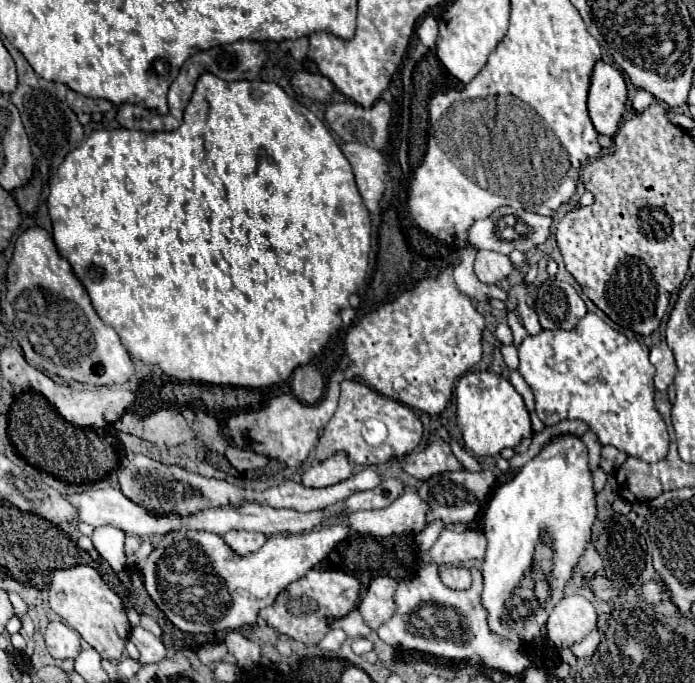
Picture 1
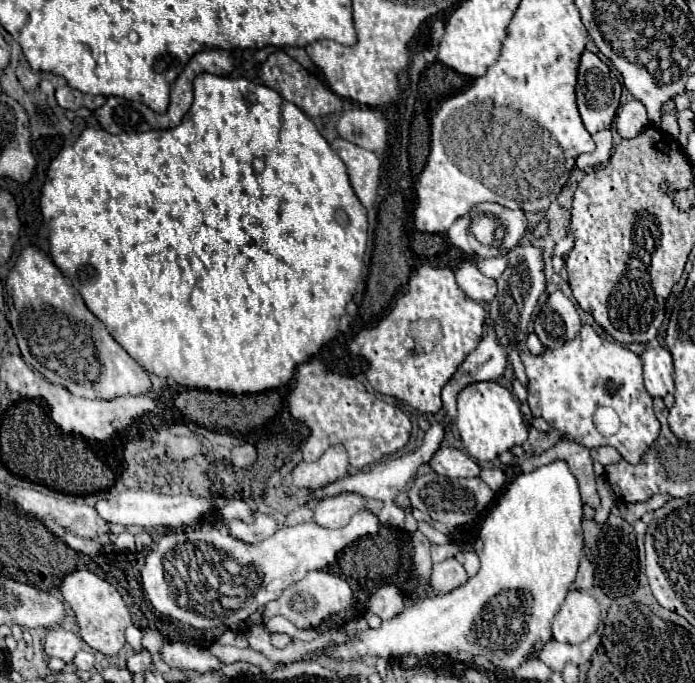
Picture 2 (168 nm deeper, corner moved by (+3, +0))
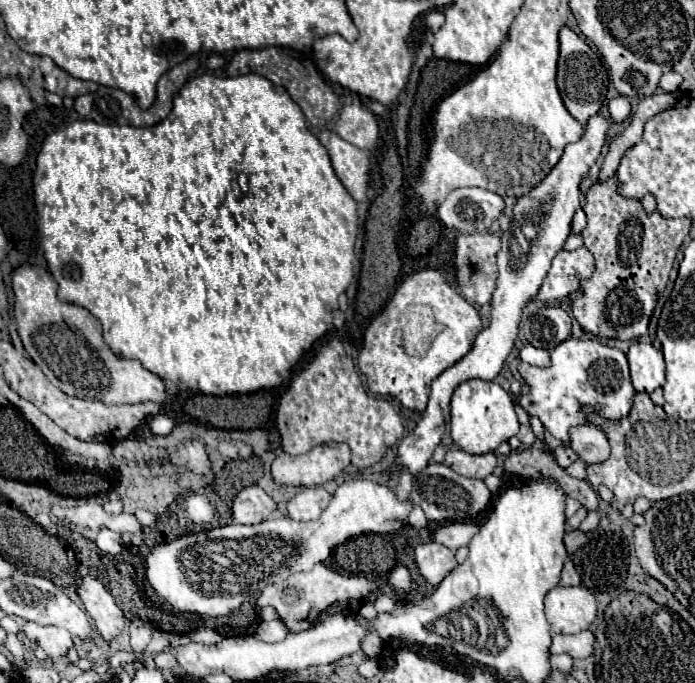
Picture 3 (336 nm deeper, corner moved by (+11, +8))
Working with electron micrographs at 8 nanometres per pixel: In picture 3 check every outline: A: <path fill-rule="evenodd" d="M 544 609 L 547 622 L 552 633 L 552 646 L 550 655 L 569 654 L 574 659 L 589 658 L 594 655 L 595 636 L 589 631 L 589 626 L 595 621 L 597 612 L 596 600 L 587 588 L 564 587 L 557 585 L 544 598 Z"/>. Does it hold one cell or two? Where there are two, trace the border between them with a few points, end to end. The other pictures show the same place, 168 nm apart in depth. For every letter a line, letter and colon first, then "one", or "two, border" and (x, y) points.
A: two, border (588, 629), (571, 634), (553, 634)

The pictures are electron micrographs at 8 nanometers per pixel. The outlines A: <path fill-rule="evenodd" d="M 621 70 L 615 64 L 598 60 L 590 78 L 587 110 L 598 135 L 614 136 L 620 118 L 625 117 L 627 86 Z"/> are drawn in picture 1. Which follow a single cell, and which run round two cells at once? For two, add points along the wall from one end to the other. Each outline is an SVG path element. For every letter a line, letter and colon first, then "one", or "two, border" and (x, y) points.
A: one

